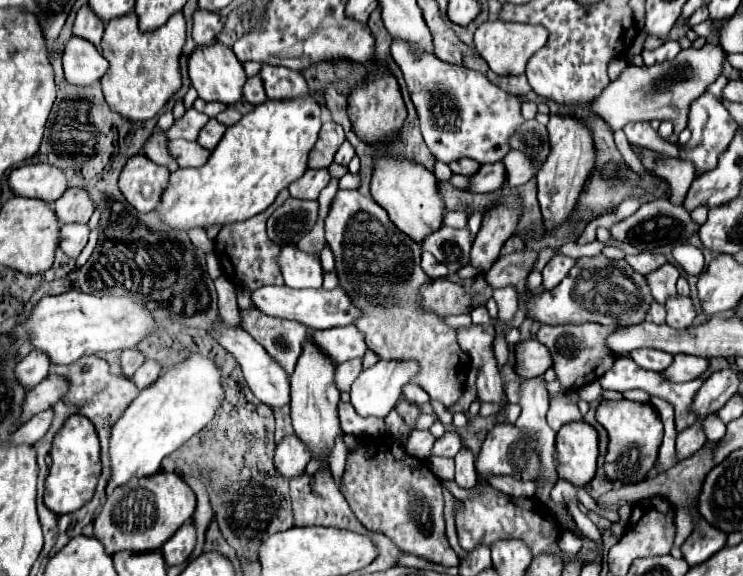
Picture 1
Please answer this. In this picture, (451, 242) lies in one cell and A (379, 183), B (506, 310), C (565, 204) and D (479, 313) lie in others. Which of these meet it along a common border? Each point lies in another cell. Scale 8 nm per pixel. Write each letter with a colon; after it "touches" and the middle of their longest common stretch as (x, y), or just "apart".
A: touches (431, 233)
B: apart
C: apart
D: apart

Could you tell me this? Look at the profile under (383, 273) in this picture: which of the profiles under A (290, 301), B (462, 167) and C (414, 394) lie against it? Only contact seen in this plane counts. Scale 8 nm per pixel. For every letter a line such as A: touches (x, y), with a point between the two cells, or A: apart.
A: touches (352, 301)
B: apart
C: touches (422, 388)

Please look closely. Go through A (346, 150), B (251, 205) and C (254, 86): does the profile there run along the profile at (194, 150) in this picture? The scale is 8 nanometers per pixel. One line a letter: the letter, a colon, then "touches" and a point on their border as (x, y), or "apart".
A: apart
B: touches (197, 166)
C: apart

